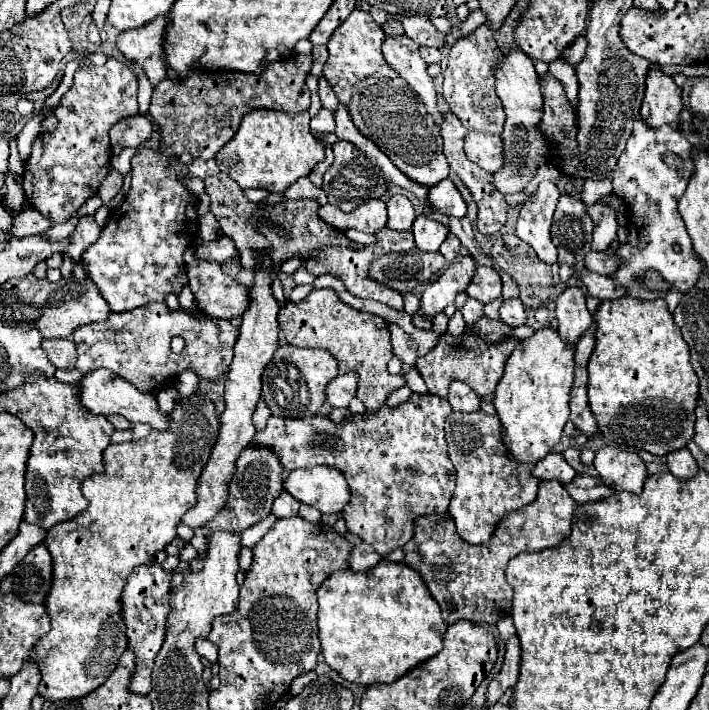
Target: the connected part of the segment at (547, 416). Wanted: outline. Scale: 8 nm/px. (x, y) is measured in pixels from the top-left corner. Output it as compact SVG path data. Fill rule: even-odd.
M540 328L532 338L522 340L512 356L506 362L504 374L494 390L492 404L496 406L496 414L502 422L502 442L506 446L506 454L524 464L536 464L546 454L550 454L552 446L560 442L564 424L568 422L568 396L574 382L574 346L566 346L554 328Z

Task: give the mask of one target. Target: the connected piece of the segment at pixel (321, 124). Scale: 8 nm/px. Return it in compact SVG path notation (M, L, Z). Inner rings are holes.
M322 108L310 122L312 126L312 132L318 134L318 136L326 136L330 132L334 132L334 114L326 108Z

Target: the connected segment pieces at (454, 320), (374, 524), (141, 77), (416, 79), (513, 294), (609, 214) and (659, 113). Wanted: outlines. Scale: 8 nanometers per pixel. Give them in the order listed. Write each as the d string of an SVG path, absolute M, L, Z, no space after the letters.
M456 310L456 314L450 318L450 322L448 322L448 332L452 332L452 334L462 334L462 330L466 328L466 322L464 322L464 318L462 318L462 312L460 310Z
M412 394L410 400L402 402L396 408L382 408L376 414L356 416L344 424L334 424L326 416L308 416L308 418L276 418L270 416L264 430L254 436L254 444L272 448L286 470L310 468L316 464L334 466L344 472L350 486L352 498L350 504L342 510L346 526L362 542L370 544L380 556L402 548L412 538L412 522L422 514L444 514L454 492L454 466L448 458L448 446L444 440L444 422L452 414L448 400L434 394Z
M130 62L130 68L138 76L138 102L140 102L140 112L138 114L146 114L148 106L150 106L150 98L152 98L152 84L150 84L144 68L138 62Z
M402 34L386 38L382 50L386 62L394 66L394 70L398 70L398 74L412 86L416 96L422 100L428 114L434 118L434 124L442 126L442 112L436 102L434 82L432 76L428 74L426 62L420 58L418 44L414 44L406 34Z
M500 272L500 276L502 276L502 282L504 282L504 290L502 290L502 298L518 298L518 284L508 276L508 274L504 274L504 272Z
M606 204L586 206L586 212L588 212L588 216L594 222L592 250L602 252L602 250L606 250L616 240L616 230L618 230L616 214L614 214L612 206L606 206Z
M652 64L646 74L646 90L640 114L648 126L672 124L676 126L682 112L680 88L670 74L664 74L658 64Z

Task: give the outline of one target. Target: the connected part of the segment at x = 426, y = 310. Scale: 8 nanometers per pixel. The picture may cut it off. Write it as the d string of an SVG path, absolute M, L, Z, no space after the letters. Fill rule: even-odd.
M470 256L462 258L458 264L452 264L440 274L432 284L426 286L422 298L420 298L420 312L426 318L434 318L440 314L448 304L454 304L454 298L466 290L474 276L476 264Z

